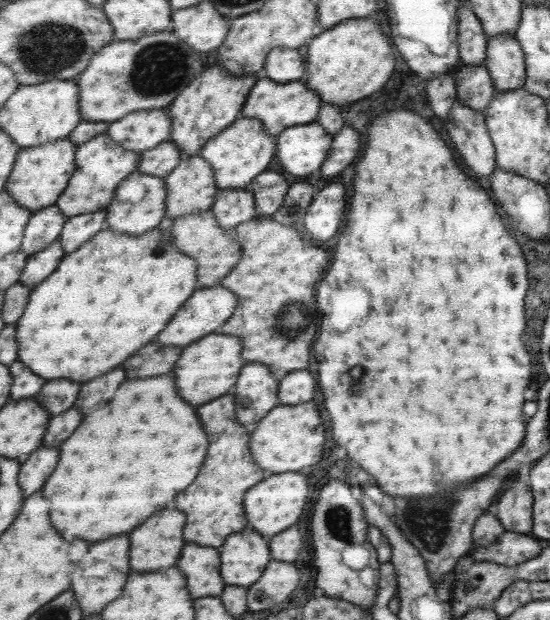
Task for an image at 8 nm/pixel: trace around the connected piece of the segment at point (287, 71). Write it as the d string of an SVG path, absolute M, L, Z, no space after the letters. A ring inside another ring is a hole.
M274 47L266 56L262 75L274 79L276 83L290 83L298 81L306 68L307 62L297 49Z

